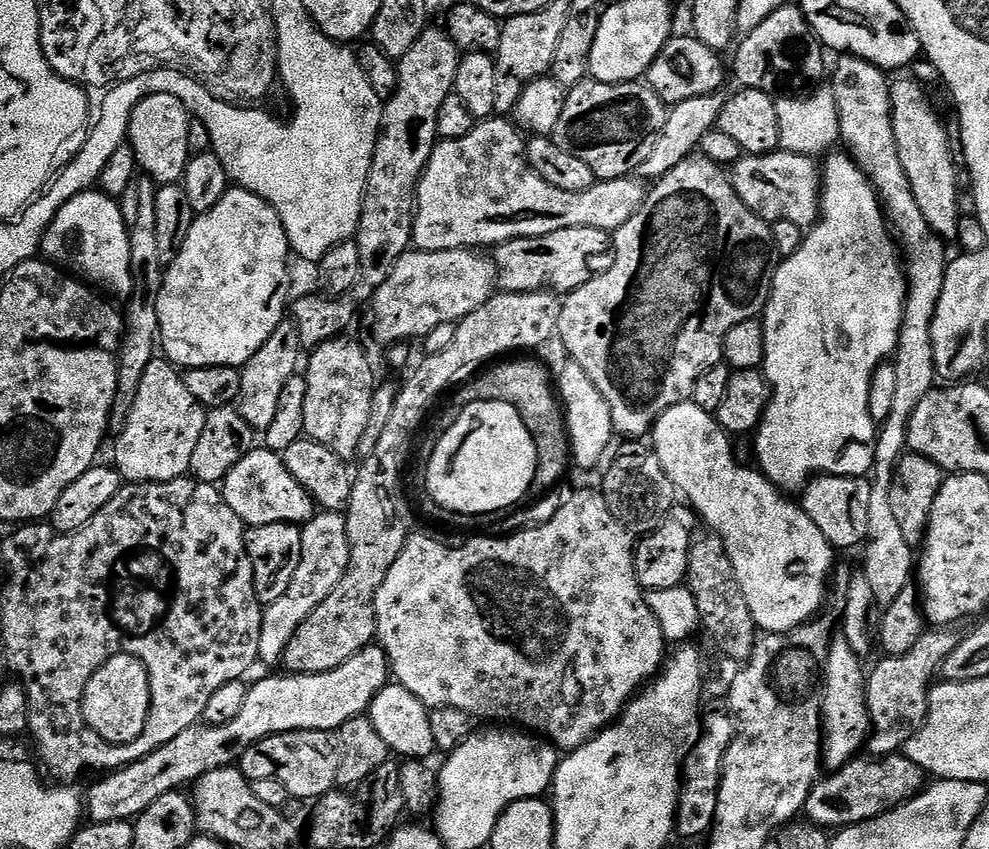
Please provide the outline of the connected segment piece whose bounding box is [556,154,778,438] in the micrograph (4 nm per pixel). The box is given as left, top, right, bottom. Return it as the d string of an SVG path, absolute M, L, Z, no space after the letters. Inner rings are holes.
M693 154L686 157L682 162L678 162L678 166L674 166L674 170L670 170L670 174L666 174L662 179L655 181L647 189L644 197L644 205L635 212L630 218L630 222L626 222L621 228L617 228L614 233L614 252L616 248L616 257L612 260L612 265L609 266L608 272L593 275L591 280L586 281L581 288L576 288L574 291L567 293L563 297L560 306L560 317L558 318L558 326L556 327L558 333L558 340L564 343L564 348L569 352L571 363L582 366L582 370L586 370L586 378L590 378L590 382L594 382L594 386L598 388L598 394L602 394L602 398L606 400L606 406L610 408L610 418L612 419L613 429L617 433L620 432L624 438L644 438L651 433L652 426L655 424L656 419L659 418L664 411L668 408L673 408L679 404L689 403L694 394L694 386L698 382L698 378L702 378L702 374L706 374L706 370L710 370L715 364L721 363L724 358L724 339L726 334L730 334L730 330L734 330L734 326L738 326L738 322L746 322L747 320L755 320L761 315L768 301L768 295L772 289L772 279L776 273L776 265L778 263L778 257L776 255L776 247L774 246L774 238L772 237L772 224L767 220L763 220L758 214L754 214L754 210L750 210L746 206L746 202L742 202L742 198L738 198L738 194L734 190L729 173L725 171L721 165L715 164L710 158L706 158L702 154Z

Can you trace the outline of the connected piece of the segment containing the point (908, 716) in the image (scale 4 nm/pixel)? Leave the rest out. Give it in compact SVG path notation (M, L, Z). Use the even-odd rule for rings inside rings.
M926 634L918 638L918 643L907 654L884 656L881 664L873 672L871 669L867 673L868 717L872 720L866 745L869 757L895 756L908 745L910 738L918 734L918 730L928 717L928 694L934 687L940 667L944 665L946 658L950 658L950 654L954 654L960 642L959 635Z

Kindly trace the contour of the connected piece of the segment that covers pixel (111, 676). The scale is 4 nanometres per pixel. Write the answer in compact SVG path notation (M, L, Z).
M120 653L107 660L90 678L81 704L88 728L112 745L128 745L141 736L152 708L152 686L145 664L134 655Z

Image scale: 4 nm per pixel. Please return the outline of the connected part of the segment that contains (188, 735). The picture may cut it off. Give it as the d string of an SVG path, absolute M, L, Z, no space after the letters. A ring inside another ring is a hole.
M379 646L363 648L354 658L329 672L283 675L268 676L256 685L253 683L238 718L230 718L225 724L201 722L190 730L182 730L178 738L166 742L149 756L97 779L100 781L86 792L87 819L93 824L135 821L162 794L183 789L183 784L195 785L210 770L233 767L250 746L267 736L302 730L335 733L350 718L365 715L376 695L390 683L388 655Z

